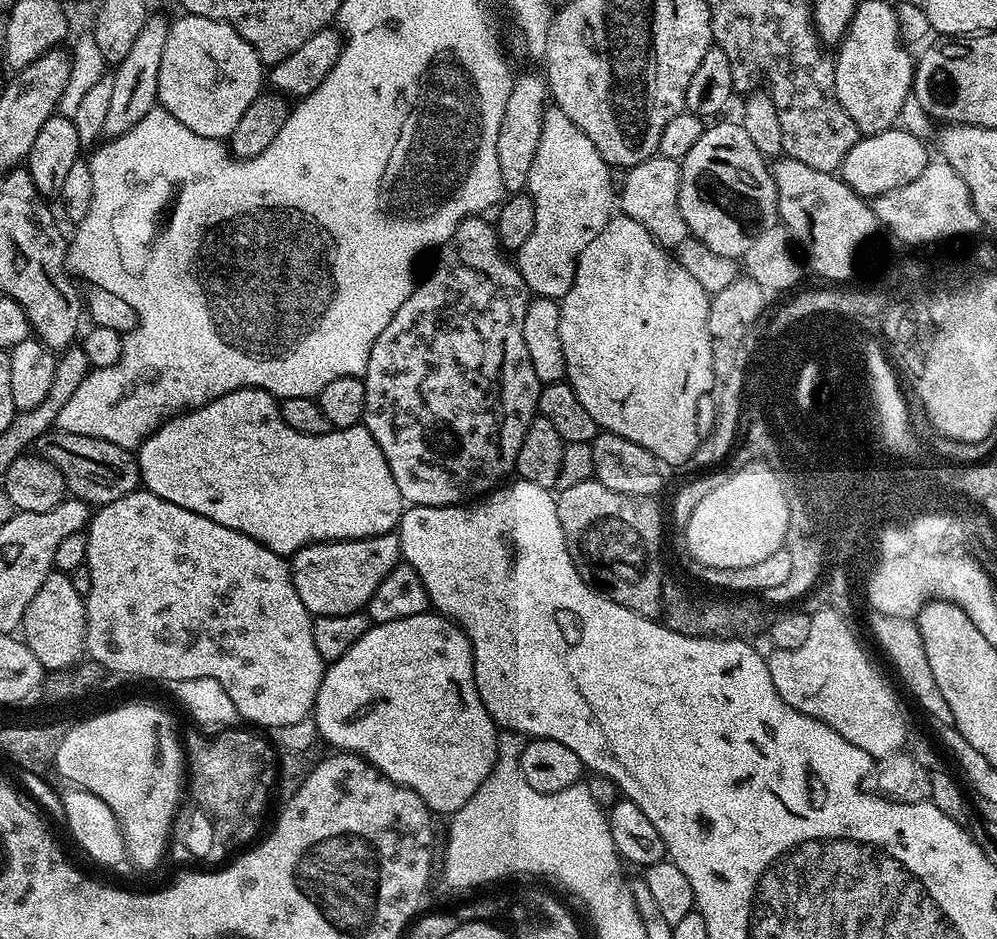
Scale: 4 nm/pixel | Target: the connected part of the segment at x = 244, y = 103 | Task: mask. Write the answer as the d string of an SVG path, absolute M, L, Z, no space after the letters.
M181 15L181 20L172 20L166 38L166 50L162 53L162 66L158 70L159 107L165 108L186 130L194 130L202 138L214 138L221 142L231 137L234 126L250 107L250 102L260 95L266 84L266 68L260 63L258 54L238 30L226 22L211 20L205 16Z

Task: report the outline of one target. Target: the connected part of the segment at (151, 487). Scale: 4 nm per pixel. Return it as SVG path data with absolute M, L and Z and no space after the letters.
M239 388L228 392L222 398L212 400L200 408L181 412L167 420L151 432L141 442L138 449L140 461L140 479L147 491L158 494L158 498L166 498L166 502L174 502L174 506L182 506L186 510L194 510L194 514L202 514L202 518L210 518L218 522L218 526L230 526L230 530L238 530L250 538L254 538L262 546L266 546L279 556L291 557L307 544L323 544L330 540L361 540L371 536L381 536L393 531L399 525L400 515L405 510L404 499L400 496L398 482L394 482L394 474L390 474L390 466L378 450L378 442L365 428L337 428L321 436L298 434L298 430L290 430L286 422L282 422L280 405L277 397L272 396L261 388Z

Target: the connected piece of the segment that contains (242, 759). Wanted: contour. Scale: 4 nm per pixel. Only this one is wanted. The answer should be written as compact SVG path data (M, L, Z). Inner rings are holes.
M226 728L205 738L201 729L183 732L182 742L186 759L186 782L191 801L211 820L214 830L213 857L223 856L228 848L249 845L260 824L268 792L276 782L276 752L264 737Z

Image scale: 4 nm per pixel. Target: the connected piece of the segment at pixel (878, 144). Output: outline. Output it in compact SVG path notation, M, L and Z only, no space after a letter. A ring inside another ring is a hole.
M901 126L887 128L873 136L861 135L860 141L852 147L850 154L841 162L838 175L854 189L859 196L875 198L906 182L914 182L922 170L926 170L930 159L927 143Z

